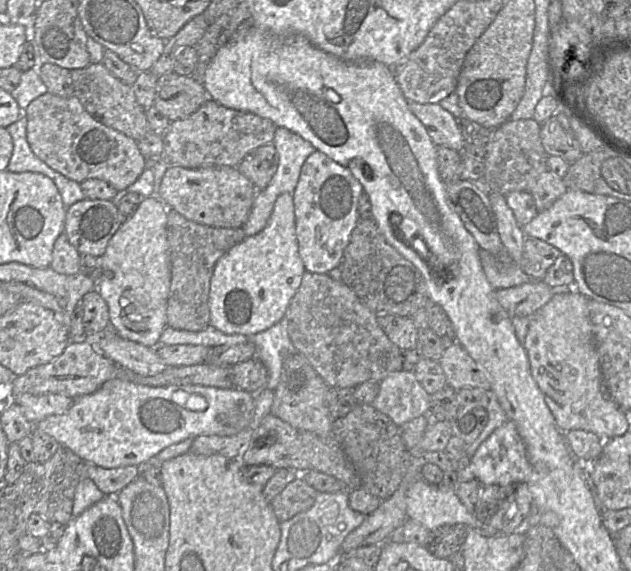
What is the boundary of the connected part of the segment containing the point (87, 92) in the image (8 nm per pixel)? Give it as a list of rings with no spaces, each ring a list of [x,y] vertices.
[[[102,62],[71,70],[76,96],[84,109],[97,121],[139,141],[150,132],[145,109],[137,102],[131,85],[115,77]]]

